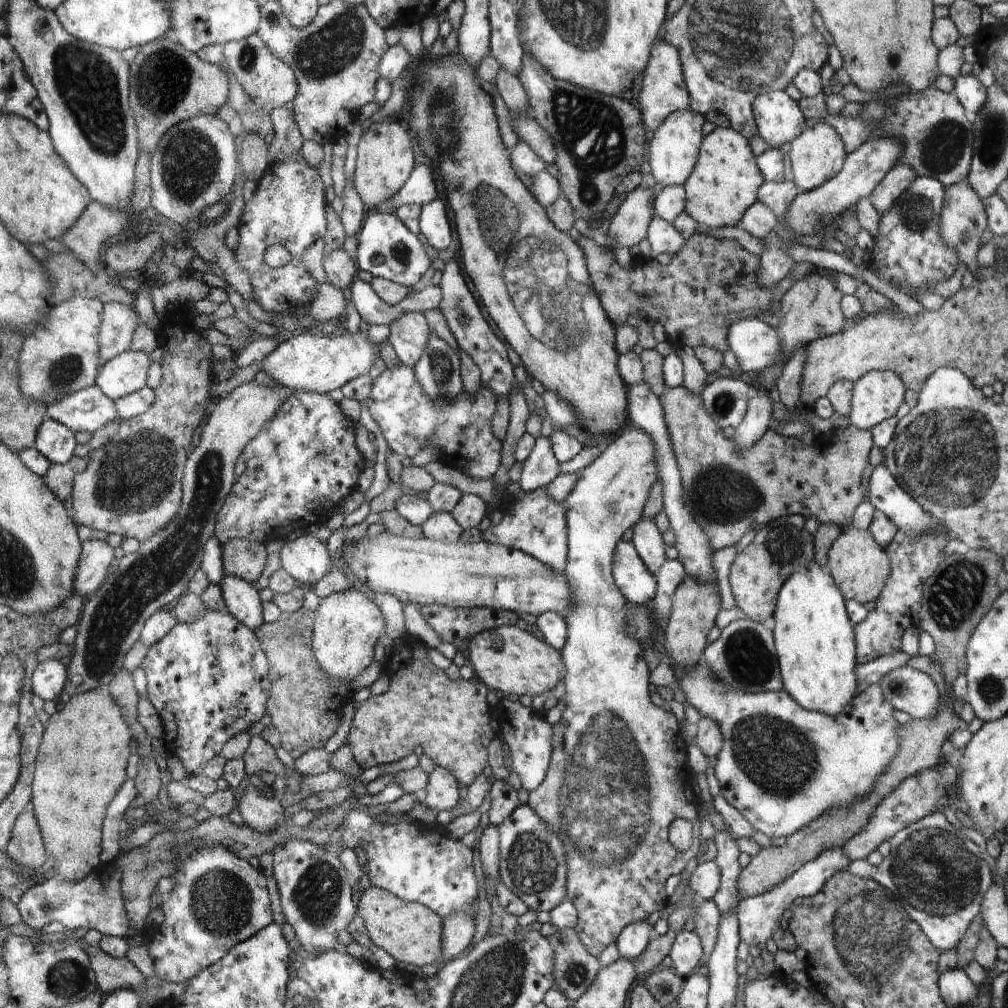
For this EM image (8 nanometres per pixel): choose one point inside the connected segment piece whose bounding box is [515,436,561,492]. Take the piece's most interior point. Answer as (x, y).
(541, 467)

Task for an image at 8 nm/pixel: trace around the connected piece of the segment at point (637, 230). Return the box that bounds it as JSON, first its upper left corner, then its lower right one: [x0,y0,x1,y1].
[607,186,654,251]

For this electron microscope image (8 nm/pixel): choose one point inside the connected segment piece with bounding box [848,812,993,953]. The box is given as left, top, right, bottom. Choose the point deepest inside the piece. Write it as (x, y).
(942, 878)

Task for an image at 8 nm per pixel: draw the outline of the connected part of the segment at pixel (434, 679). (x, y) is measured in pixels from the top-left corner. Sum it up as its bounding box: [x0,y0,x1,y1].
[348,634,497,787]

